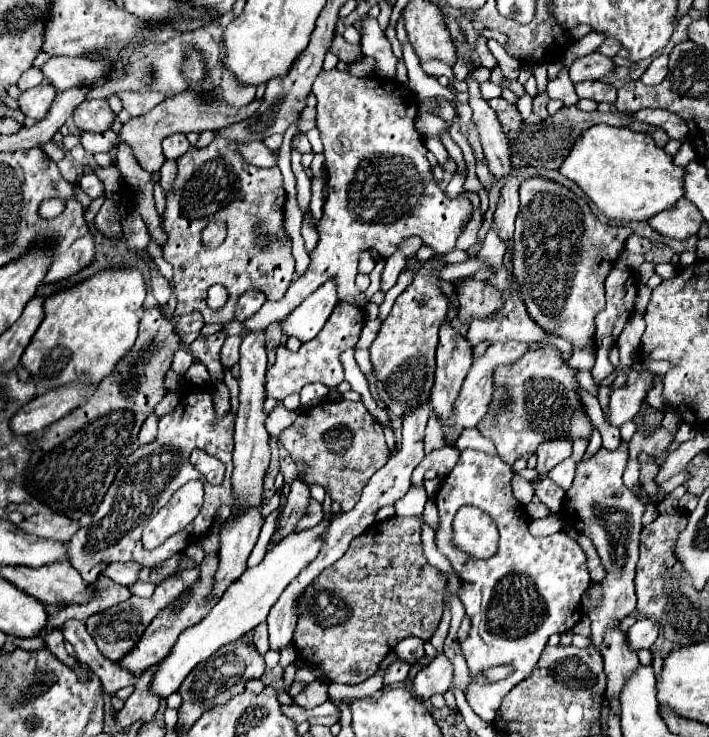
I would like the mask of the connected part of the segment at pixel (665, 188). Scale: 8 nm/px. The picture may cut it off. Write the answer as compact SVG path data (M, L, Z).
M598 124L576 142L562 162L560 174L576 182L608 220L646 222L664 210L672 210L686 196L684 178L688 172L676 166L672 156L654 144L650 134Z

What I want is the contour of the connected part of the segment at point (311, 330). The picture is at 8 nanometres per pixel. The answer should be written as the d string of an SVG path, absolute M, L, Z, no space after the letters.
M330 278L316 292L312 292L298 308L294 308L294 312L282 324L284 334L296 336L300 342L312 340L322 330L336 304L338 288L336 282Z

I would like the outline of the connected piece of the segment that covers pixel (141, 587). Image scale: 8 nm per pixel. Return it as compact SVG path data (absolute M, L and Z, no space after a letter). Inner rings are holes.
M138 580L136 584L133 584L130 587L130 591L133 595L139 596L141 598L150 598L154 593L155 588L156 586L151 582L145 583Z

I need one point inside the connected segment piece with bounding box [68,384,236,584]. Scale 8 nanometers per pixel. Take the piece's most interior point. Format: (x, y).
(155, 471)

